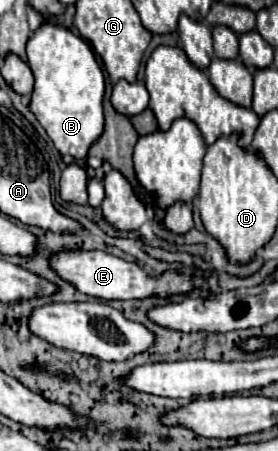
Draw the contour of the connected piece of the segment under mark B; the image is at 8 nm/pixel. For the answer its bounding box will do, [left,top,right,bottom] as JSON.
[26,21,105,159]

